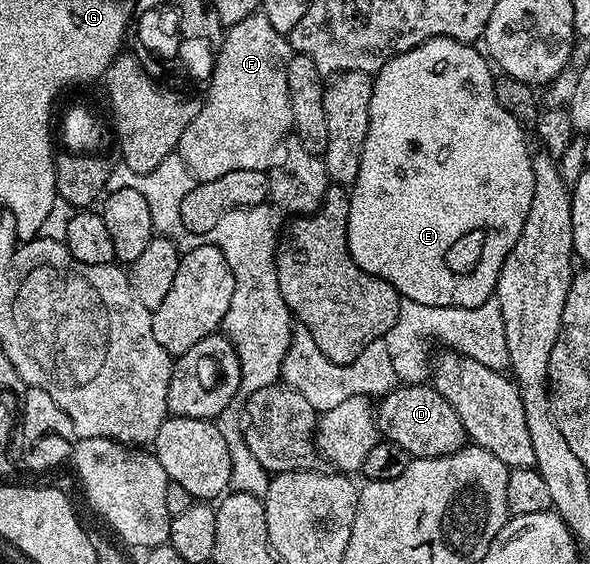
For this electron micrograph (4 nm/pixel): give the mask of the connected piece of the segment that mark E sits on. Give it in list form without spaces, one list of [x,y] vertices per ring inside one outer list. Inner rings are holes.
[[[436,37],[408,49],[408,53],[392,57],[392,61],[388,61],[378,70],[373,76],[372,105],[368,109],[368,137],[364,137],[360,169],[348,191],[350,212],[346,232],[352,261],[356,261],[356,265],[360,265],[364,273],[372,273],[388,281],[388,285],[395,287],[403,299],[411,299],[420,305],[430,307],[484,305],[495,294],[500,269],[512,245],[516,245],[520,229],[524,229],[524,221],[528,217],[528,205],[532,205],[534,161],[532,150],[530,151],[529,145],[526,144],[527,132],[522,124],[514,120],[512,113],[508,113],[499,105],[494,92],[495,72],[487,56],[481,50],[478,52],[476,48],[477,46],[448,37]]]

